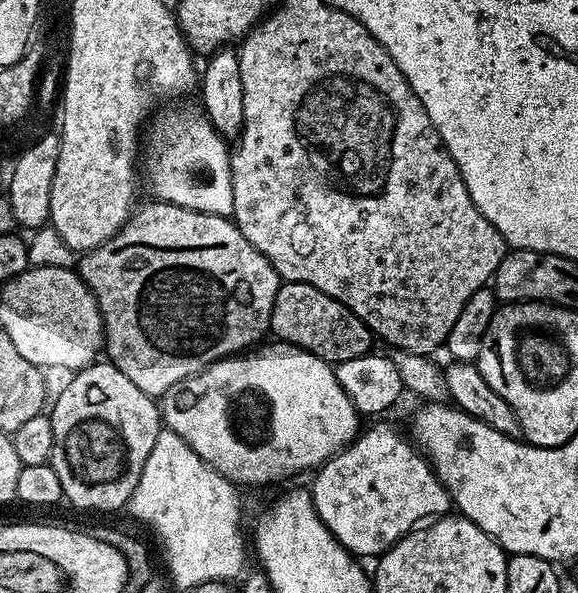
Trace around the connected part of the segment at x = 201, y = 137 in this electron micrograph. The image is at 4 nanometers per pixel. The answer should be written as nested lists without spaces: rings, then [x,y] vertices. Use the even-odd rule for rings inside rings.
[[[157,112],[147,121],[140,150],[140,176],[141,179],[143,176],[150,196],[157,201],[170,202],[201,214],[231,217],[234,212],[231,151],[227,141],[211,125],[209,119],[205,115],[199,119],[190,118],[190,130],[154,130],[154,126],[158,126]],[[150,154],[154,154],[154,158],[162,158],[162,162],[150,162]],[[188,168],[194,175],[208,168],[212,176],[210,184],[194,184]]]

